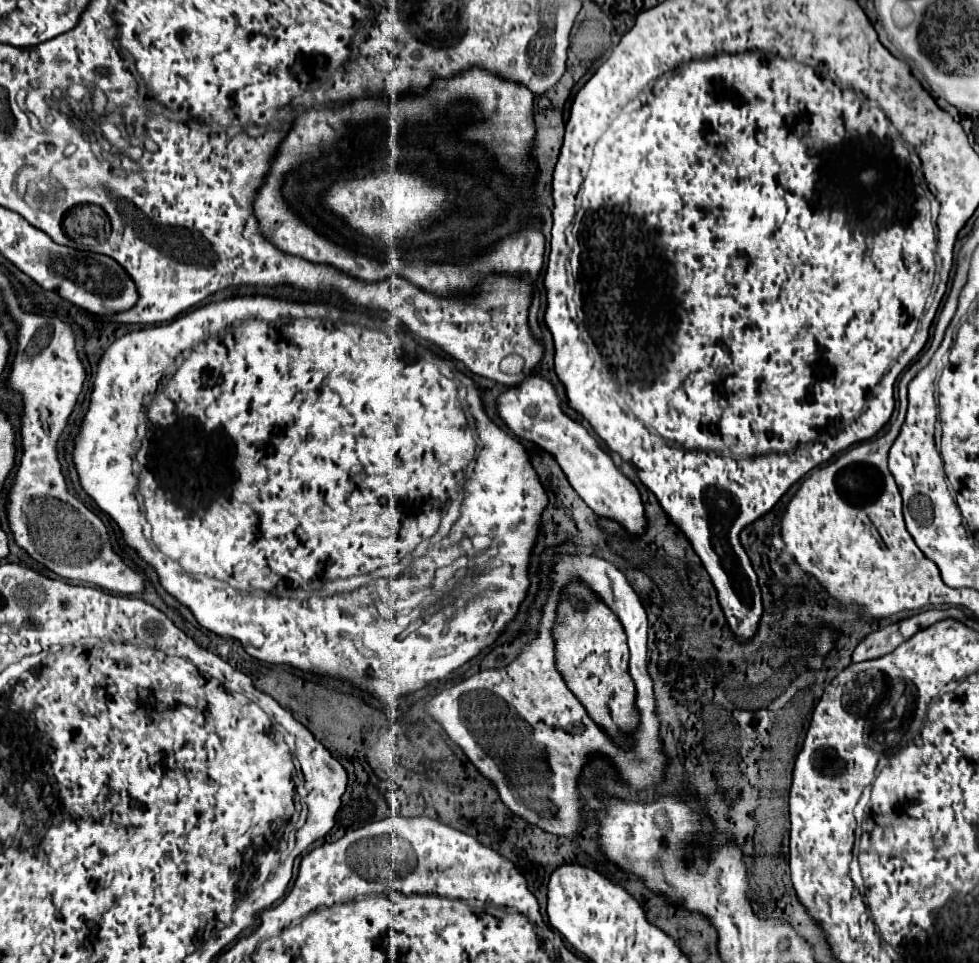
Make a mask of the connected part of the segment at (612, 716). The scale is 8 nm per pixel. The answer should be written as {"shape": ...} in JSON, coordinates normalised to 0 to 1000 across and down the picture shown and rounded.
{"shape":[[[587,599],[573,614],[563,655],[567,664],[567,691],[579,713],[591,724],[604,747],[630,765],[636,778],[640,778],[642,772],[636,772],[640,767],[638,761],[649,757],[653,747],[649,738],[647,707],[640,701],[640,664],[630,639],[596,601]]]}

